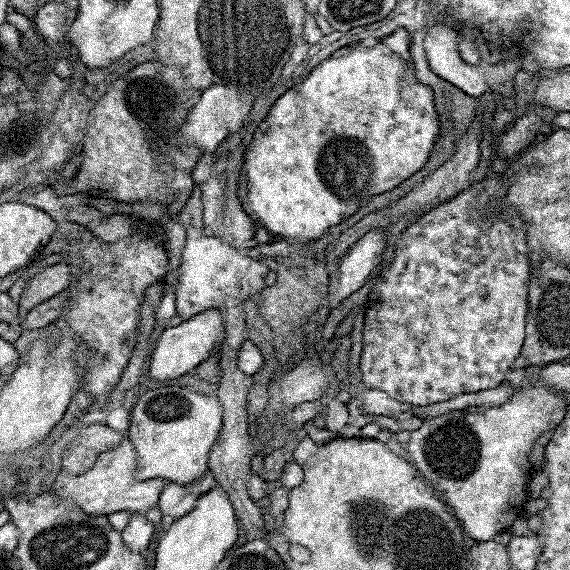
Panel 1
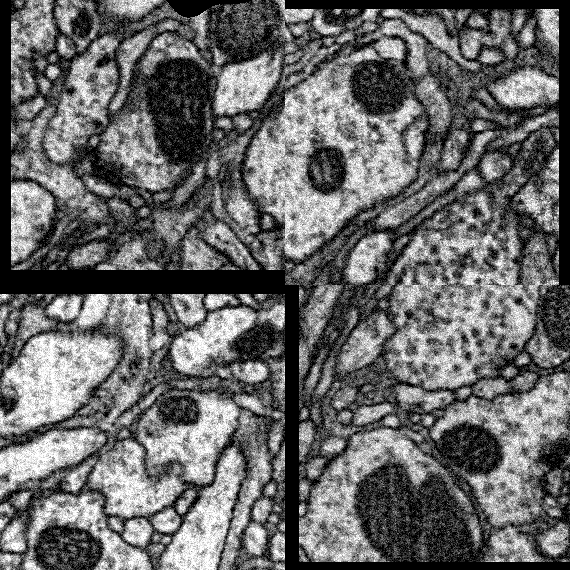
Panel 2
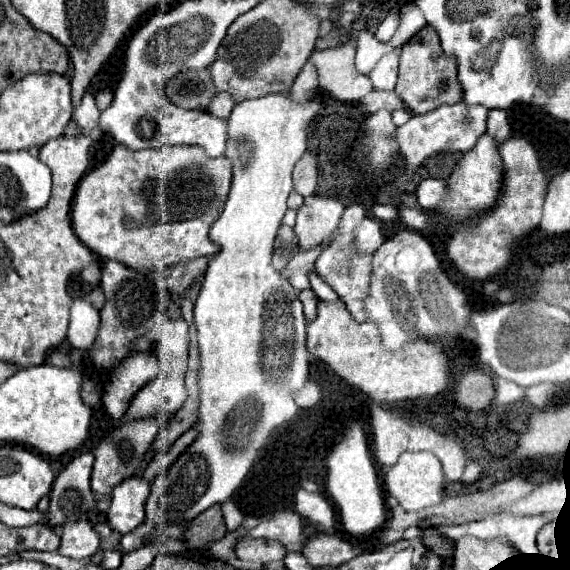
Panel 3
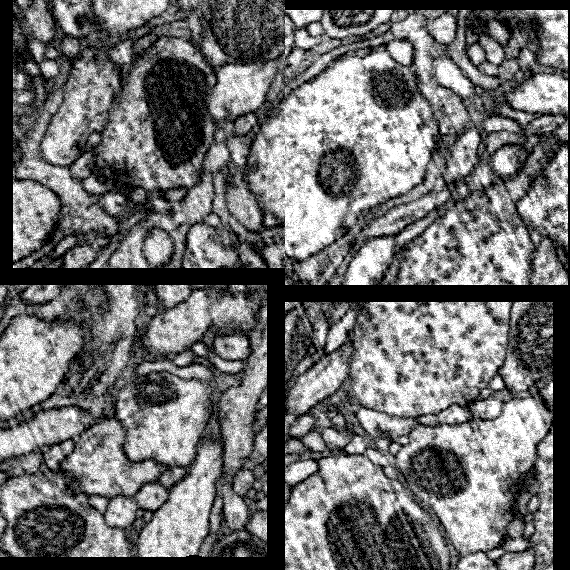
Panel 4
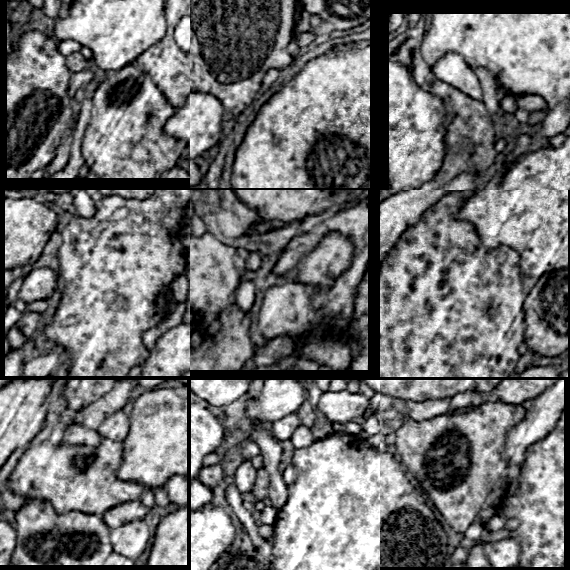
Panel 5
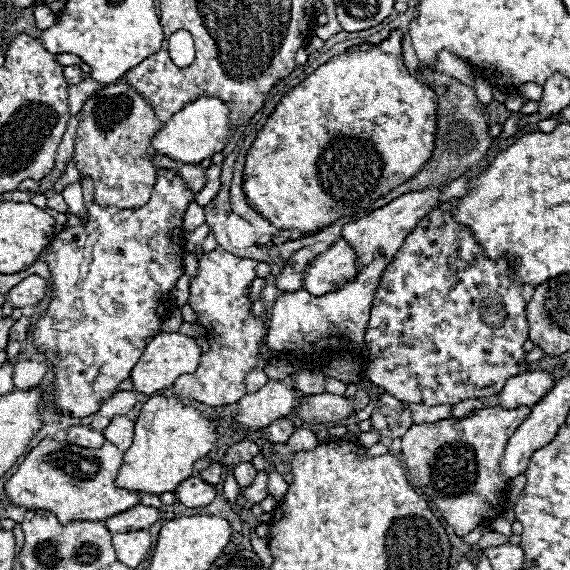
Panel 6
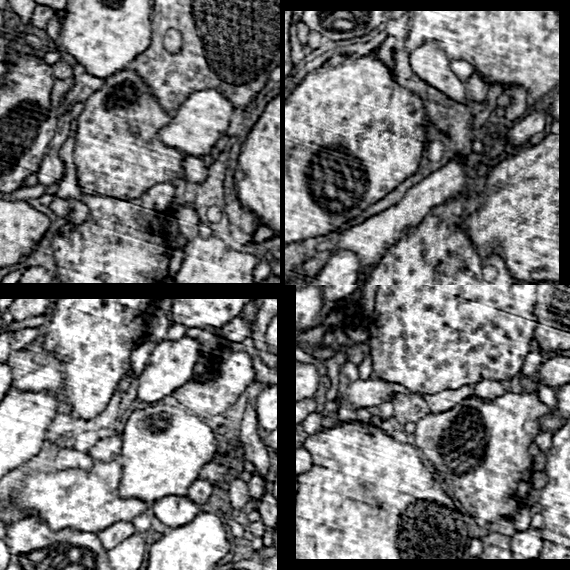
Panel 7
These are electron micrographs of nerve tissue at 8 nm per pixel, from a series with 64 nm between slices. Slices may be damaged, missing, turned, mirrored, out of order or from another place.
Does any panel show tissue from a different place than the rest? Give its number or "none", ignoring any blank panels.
3

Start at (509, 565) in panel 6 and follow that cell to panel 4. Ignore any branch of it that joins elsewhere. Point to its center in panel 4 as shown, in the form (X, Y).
(516, 567)

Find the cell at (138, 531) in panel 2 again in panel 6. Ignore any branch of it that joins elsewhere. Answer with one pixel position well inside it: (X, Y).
(131, 548)

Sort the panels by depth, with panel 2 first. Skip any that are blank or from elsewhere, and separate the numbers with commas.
2, 4, 1, 7, 5, 6

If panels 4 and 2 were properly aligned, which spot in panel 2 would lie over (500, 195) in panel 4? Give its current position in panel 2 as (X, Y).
(490, 194)

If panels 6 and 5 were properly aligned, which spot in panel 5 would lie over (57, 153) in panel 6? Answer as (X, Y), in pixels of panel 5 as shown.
(63, 141)

